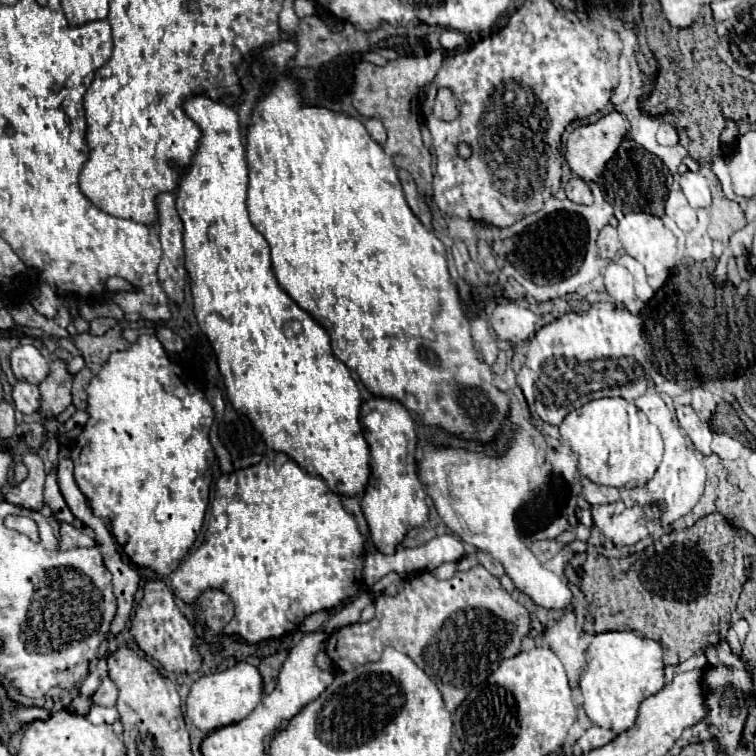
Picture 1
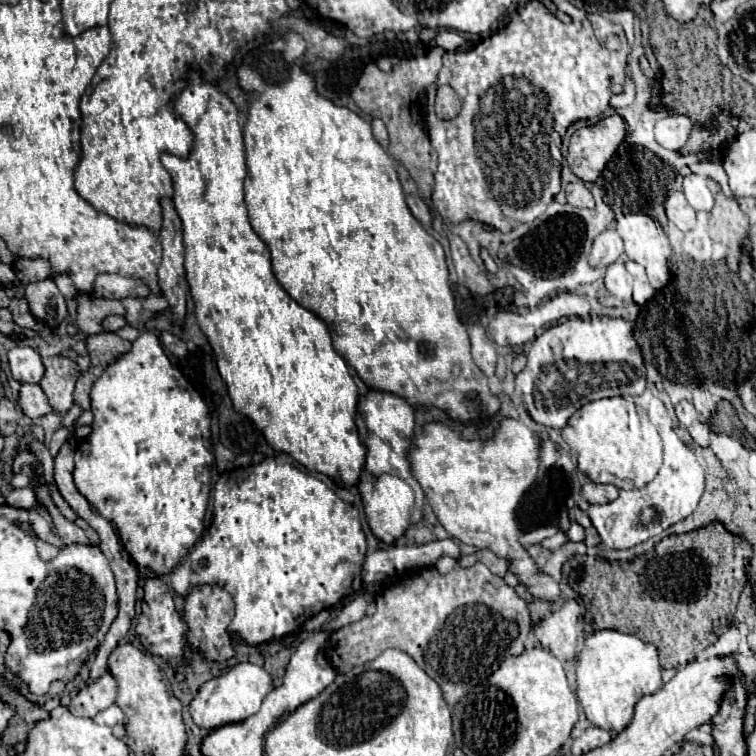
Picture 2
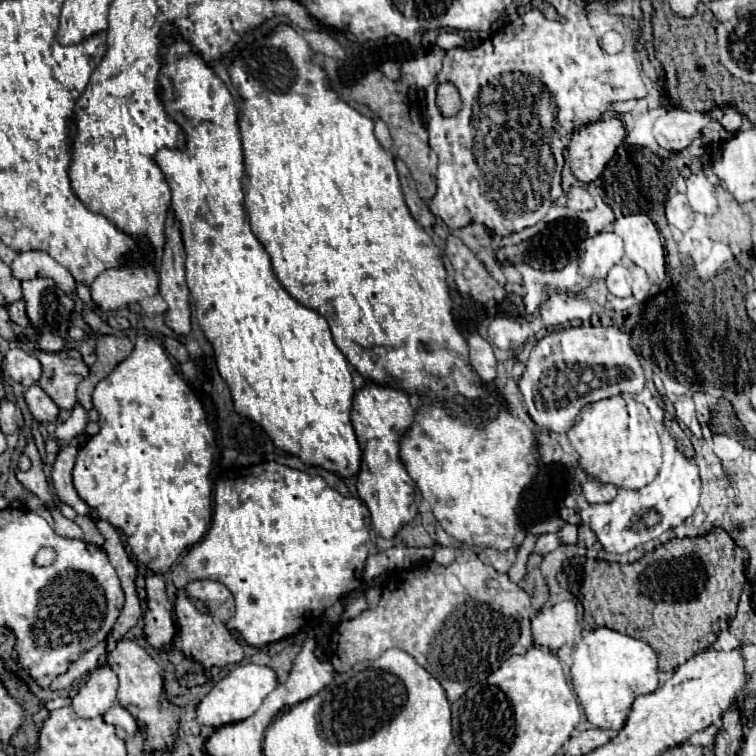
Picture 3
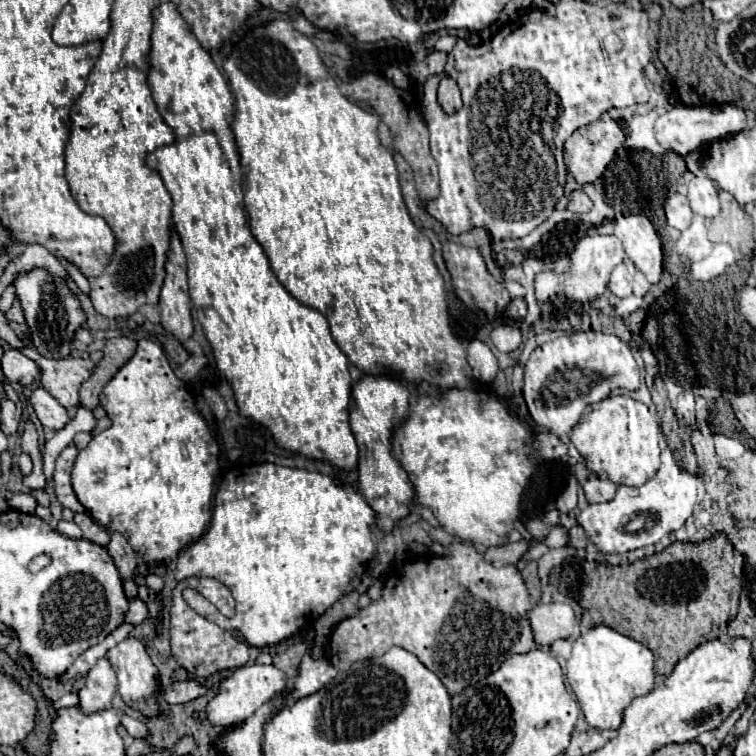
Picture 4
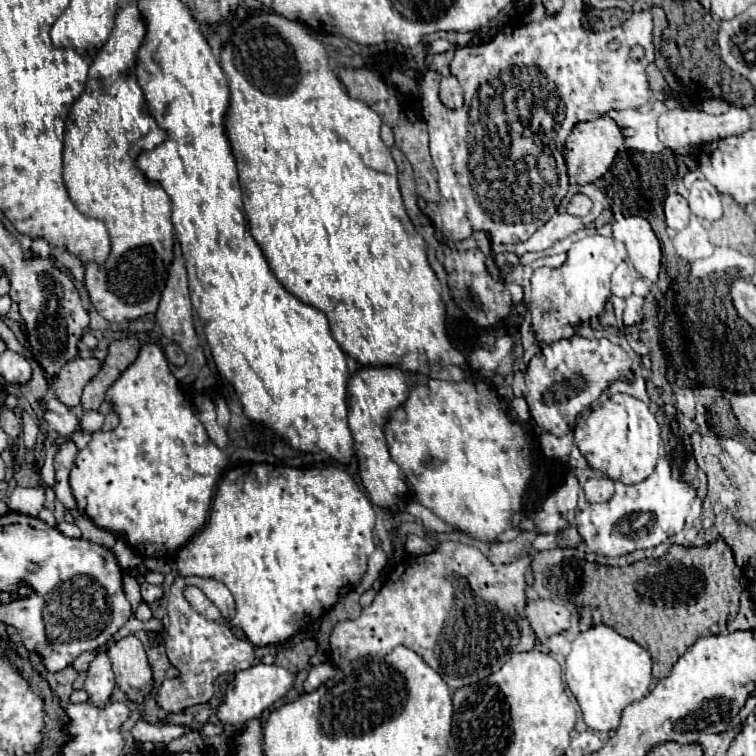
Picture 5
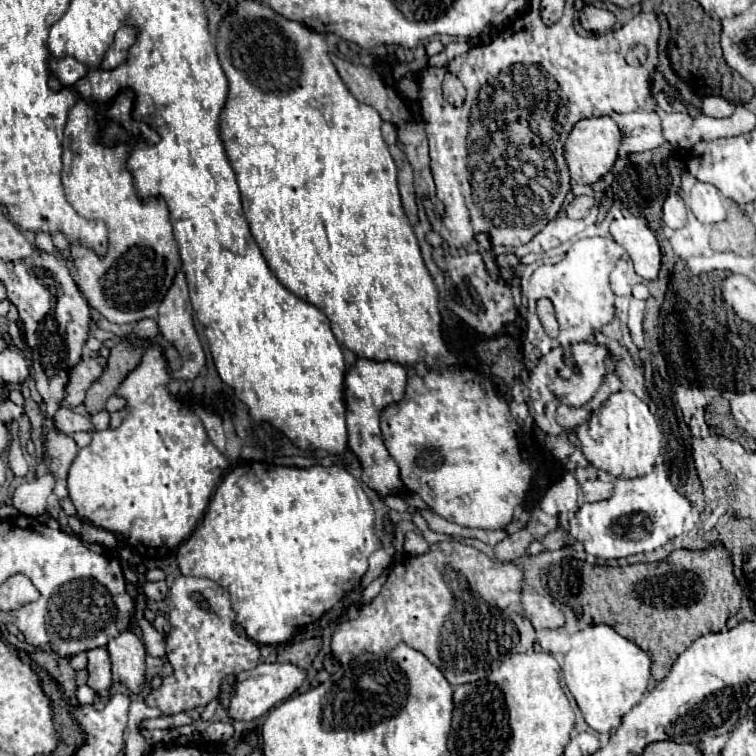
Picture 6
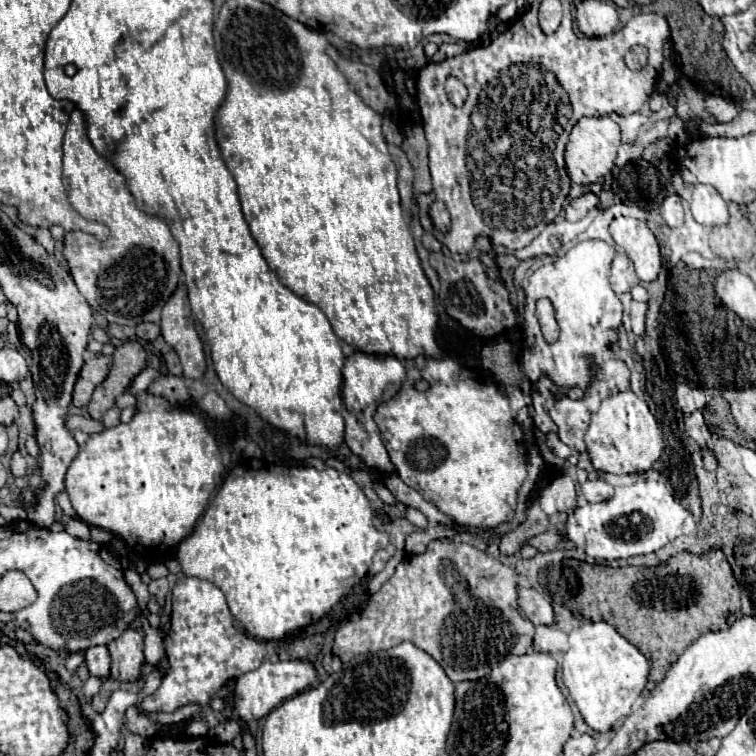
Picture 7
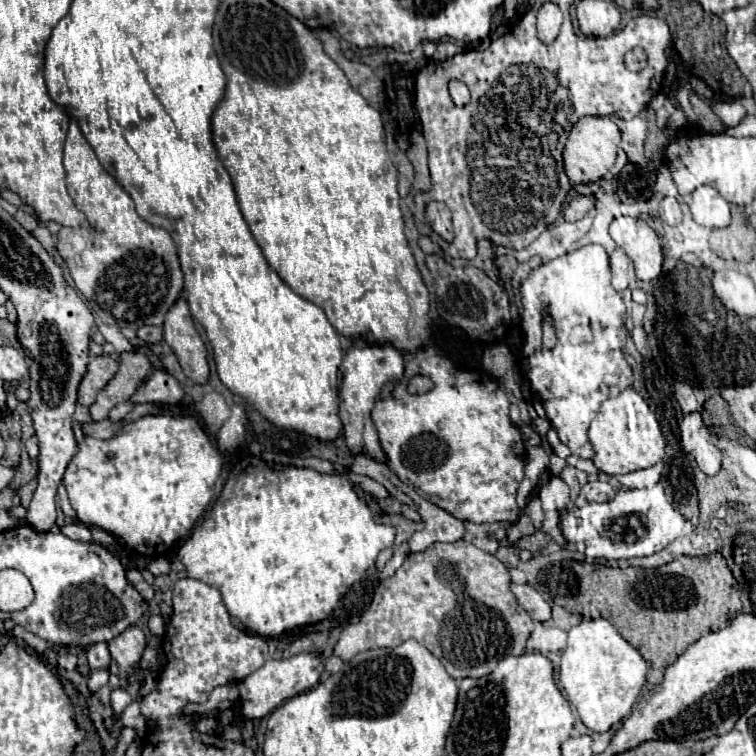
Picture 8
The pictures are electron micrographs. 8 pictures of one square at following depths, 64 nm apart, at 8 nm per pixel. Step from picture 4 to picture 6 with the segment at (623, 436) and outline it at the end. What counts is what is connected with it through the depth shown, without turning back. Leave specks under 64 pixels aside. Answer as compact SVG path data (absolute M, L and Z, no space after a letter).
M632 392L612 394L596 412L590 414L588 422L576 430L576 438L580 440L582 454L594 468L624 480L650 474L662 448L662 430L656 418L648 410L648 404Z

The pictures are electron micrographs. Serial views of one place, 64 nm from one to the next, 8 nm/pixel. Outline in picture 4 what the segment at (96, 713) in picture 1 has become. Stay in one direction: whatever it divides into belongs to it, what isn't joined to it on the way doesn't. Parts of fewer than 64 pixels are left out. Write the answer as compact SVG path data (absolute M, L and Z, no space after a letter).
M124 714L124 718L120 720L120 724L128 730L128 734L130 734L132 738L142 738L142 736L146 736L146 734L148 734L146 724L142 724L142 722L134 720L134 718L128 718L126 714Z

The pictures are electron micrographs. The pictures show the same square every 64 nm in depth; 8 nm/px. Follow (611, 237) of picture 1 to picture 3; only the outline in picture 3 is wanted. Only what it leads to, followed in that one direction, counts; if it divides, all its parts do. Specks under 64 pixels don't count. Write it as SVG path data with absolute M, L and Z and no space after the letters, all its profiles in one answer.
M600 232L580 246L580 272L592 278L606 278L608 270L624 256L622 238L614 232Z

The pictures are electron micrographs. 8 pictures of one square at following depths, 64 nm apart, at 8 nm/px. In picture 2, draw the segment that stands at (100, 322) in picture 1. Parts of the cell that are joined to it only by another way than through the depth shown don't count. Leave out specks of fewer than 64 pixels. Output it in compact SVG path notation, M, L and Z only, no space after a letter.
M108 316L108 318L102 320L104 332L116 332L116 330L120 330L122 326L126 326L126 320L120 318L120 316Z

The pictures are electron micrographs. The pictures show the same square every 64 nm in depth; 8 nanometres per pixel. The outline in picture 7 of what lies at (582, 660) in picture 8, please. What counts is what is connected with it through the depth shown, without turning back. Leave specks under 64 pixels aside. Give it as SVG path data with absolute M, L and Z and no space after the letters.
M588 622L570 632L570 650L564 654L562 680L584 722L596 732L610 732L630 712L648 680L648 658L608 622Z

